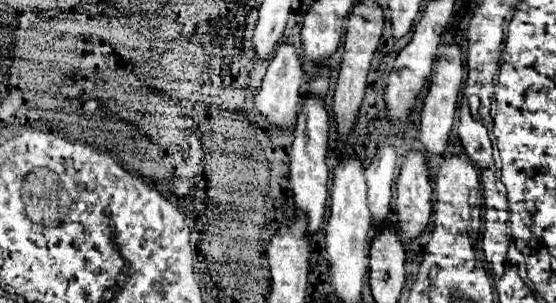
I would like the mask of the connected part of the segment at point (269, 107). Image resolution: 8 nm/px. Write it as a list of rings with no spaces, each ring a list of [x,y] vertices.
[[[291,41],[277,45],[275,57],[271,59],[271,63],[267,67],[267,73],[265,73],[263,83],[261,83],[261,91],[257,93],[257,99],[255,99],[257,109],[277,127],[295,125],[301,81],[303,81],[303,61],[301,61],[301,55],[295,49],[295,45]]]

